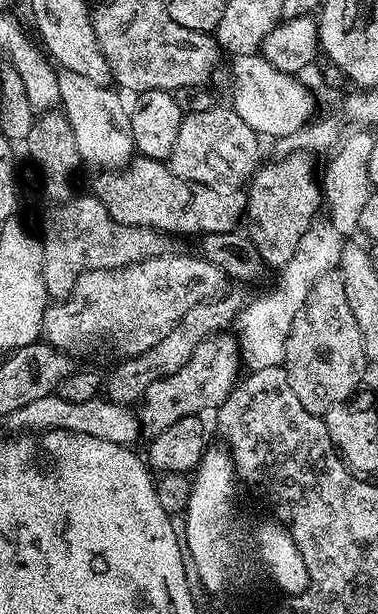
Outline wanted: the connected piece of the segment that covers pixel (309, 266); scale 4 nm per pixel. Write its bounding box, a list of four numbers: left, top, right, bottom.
[237,222,345,372]

